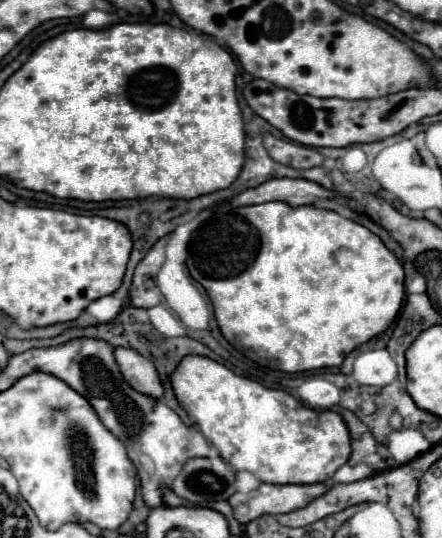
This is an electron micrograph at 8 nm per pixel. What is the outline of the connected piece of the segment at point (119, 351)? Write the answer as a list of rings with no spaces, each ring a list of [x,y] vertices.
[[[116,348],[114,354],[116,354],[116,362],[120,366],[120,372],[124,374],[124,378],[128,380],[128,384],[134,390],[138,390],[146,396],[158,398],[158,400],[164,396],[160,376],[150,358],[142,356],[134,348]]]

